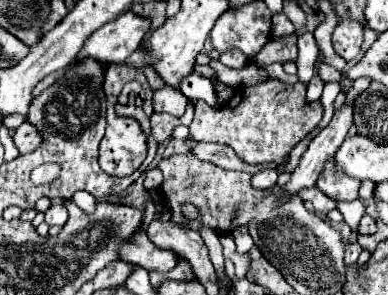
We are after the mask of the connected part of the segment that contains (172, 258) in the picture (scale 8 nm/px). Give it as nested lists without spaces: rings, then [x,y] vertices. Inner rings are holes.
[[[150,199],[146,209],[144,209],[144,217],[146,223],[142,223],[142,237],[138,241],[128,241],[120,248],[119,254],[122,261],[138,264],[148,272],[150,271],[170,271],[174,269],[174,265],[178,263],[178,255],[174,251],[166,251],[166,249],[158,249],[146,237],[146,225],[150,223],[150,217],[154,217],[156,213],[156,205]]]

